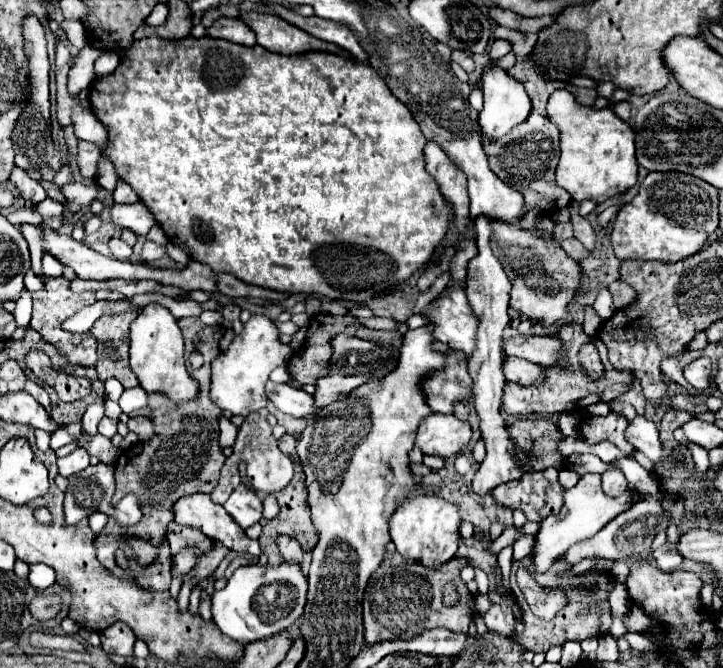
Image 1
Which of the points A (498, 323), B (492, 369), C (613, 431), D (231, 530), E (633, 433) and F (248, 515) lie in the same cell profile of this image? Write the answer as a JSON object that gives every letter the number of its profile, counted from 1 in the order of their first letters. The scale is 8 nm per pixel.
{"A":1,"B":1,"C":2,"D":3,"E":4,"F":5}

